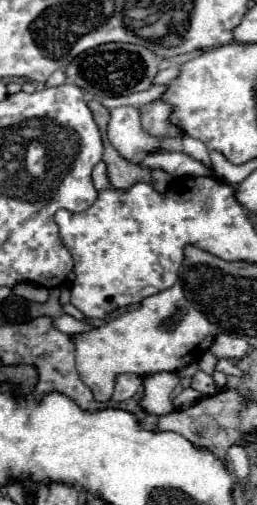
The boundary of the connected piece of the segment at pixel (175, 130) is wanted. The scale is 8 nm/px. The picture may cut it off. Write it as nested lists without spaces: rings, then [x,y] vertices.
[[[161,99],[139,107],[139,113],[141,113],[141,127],[153,137],[183,137],[185,135],[185,131],[179,125],[169,121],[173,113],[173,105]]]

